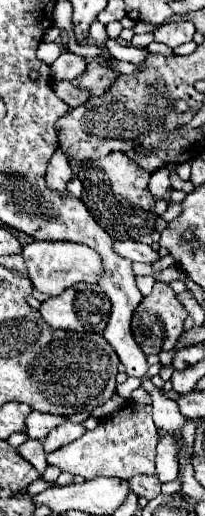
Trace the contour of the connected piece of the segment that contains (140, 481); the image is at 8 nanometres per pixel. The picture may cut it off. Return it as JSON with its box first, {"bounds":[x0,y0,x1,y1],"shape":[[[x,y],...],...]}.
{"bounds":[130,476,160,500],"shape":[[[138,476],[138,478],[132,478],[130,486],[132,486],[132,490],[138,496],[142,496],[146,500],[152,500],[152,498],[156,498],[160,494],[160,482],[158,482],[156,476]]]}

